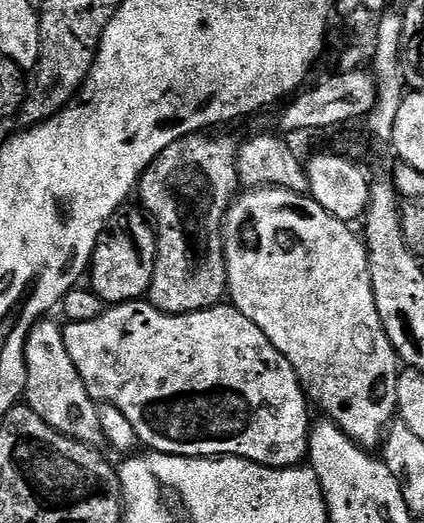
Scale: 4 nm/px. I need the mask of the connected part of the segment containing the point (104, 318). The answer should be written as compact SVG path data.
M148 300L136 302L120 302L117 306L109 306L97 318L83 320L82 322L70 322L64 327L67 353L71 360L75 360L75 368L79 368L79 376L87 388L87 392L96 403L109 403L123 412L127 420L137 433L137 441L142 447L159 454L174 454L177 458L246 458L248 462L258 462L260 466L271 468L287 468L288 466L300 466L309 457L309 422L310 403L307 395L301 388L301 382L297 378L295 368L291 368L289 361L267 340L267 336L243 312L239 312L232 304L212 306L199 312L190 314L164 314L159 308L155 308Z

